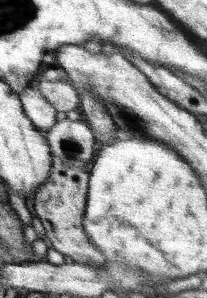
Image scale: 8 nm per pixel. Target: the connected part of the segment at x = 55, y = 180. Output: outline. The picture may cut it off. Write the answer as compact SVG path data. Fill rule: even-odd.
M54 155L53 171L47 183L41 186L35 199L37 216L41 219L55 249L63 252L80 264L104 268L109 264L107 253L97 247L85 229L85 220L90 200L91 171L89 166L71 166Z

